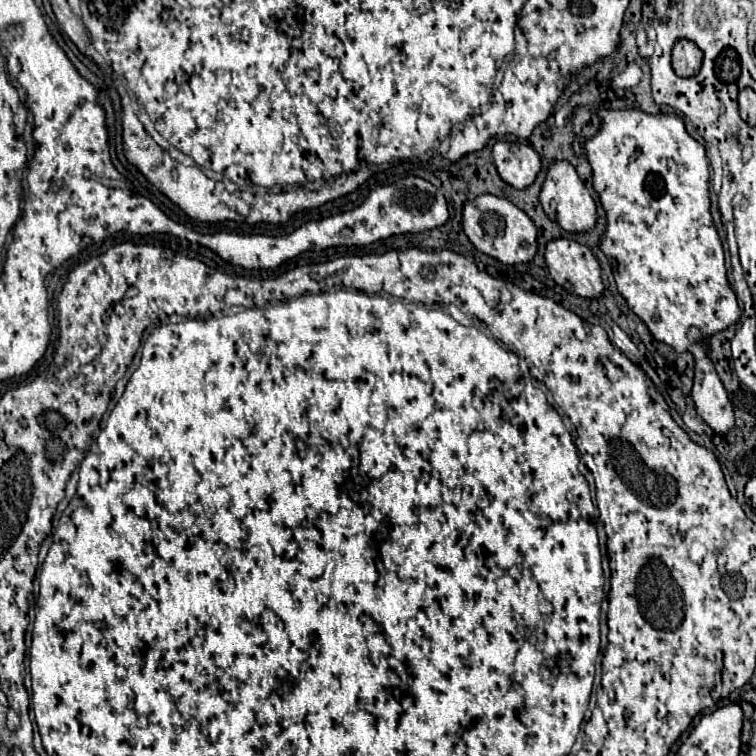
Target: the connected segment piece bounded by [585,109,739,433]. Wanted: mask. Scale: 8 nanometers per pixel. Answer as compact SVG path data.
M599 109L599 115L603 117L603 125L599 129L599 133L595 137L591 137L585 145L587 149L587 159L593 167L593 185L601 197L601 203L605 207L605 213L607 213L607 231L601 239L601 251L605 253L605 257L609 259L611 267L613 267L613 275L615 275L615 281L617 281L617 289L619 293L625 297L629 309L649 327L651 335L657 339L657 341L663 341L667 345L671 345L675 351L691 351L695 355L695 367L694 367L694 379L691 389L691 397L695 401L695 409L697 409L697 415L717 433L727 433L731 427L733 427L733 404L730 398L727 397L727 391L723 387L723 383L719 381L719 376L713 363L710 359L707 359L705 355L705 347L701 343L691 343L689 337L687 337L687 331L689 327L697 327L701 329L705 335L713 335L717 331L723 331L727 329L729 325L733 325L737 319L739 319L739 305L737 305L737 297L735 293L731 291L729 283L727 283L727 269L725 269L725 259L723 259L723 245L721 245L721 239L719 239L719 233L713 225L713 217L709 213L709 165L707 165L707 157L705 157L705 149L693 139L689 137L689 133L685 131L685 125L681 121L681 117L677 115L647 115L643 111L605 111L605 109Z

